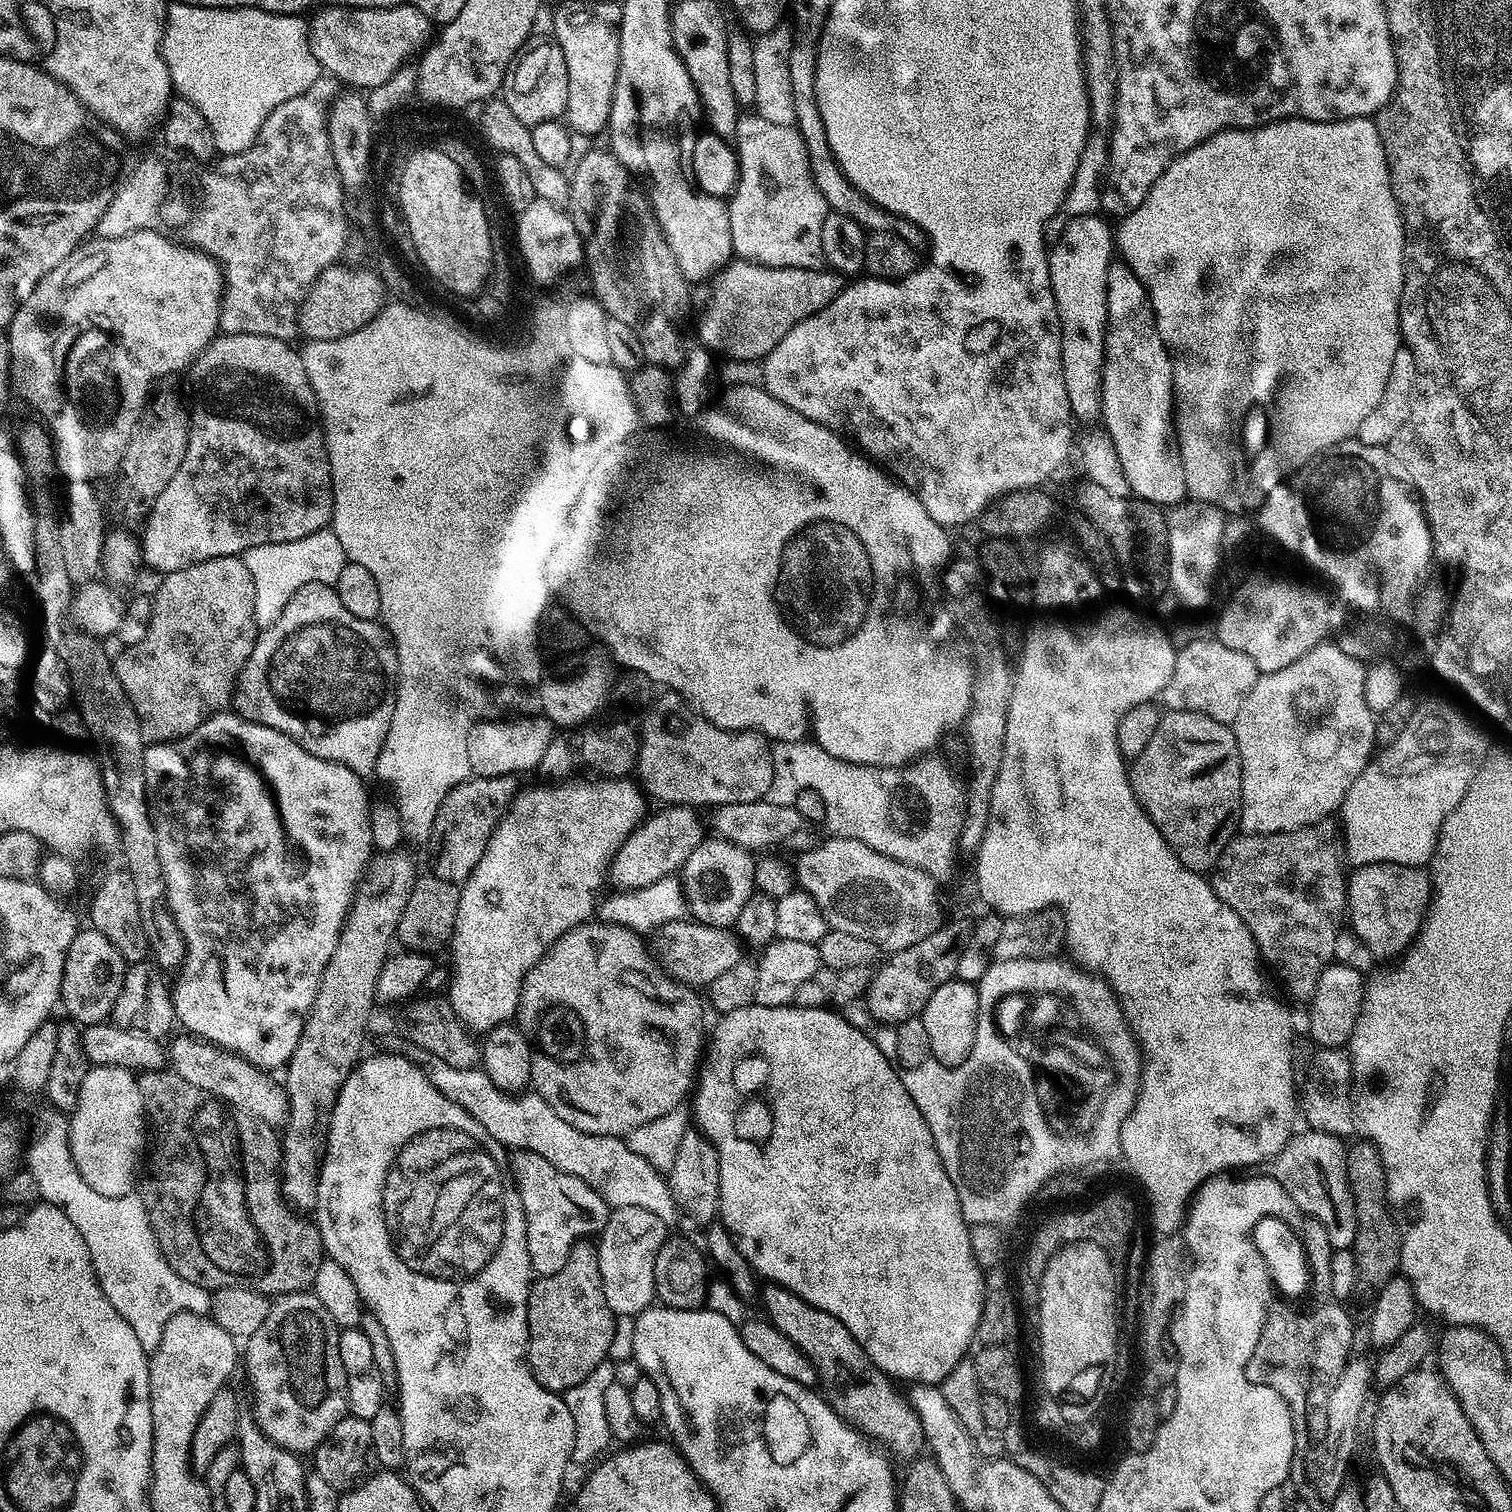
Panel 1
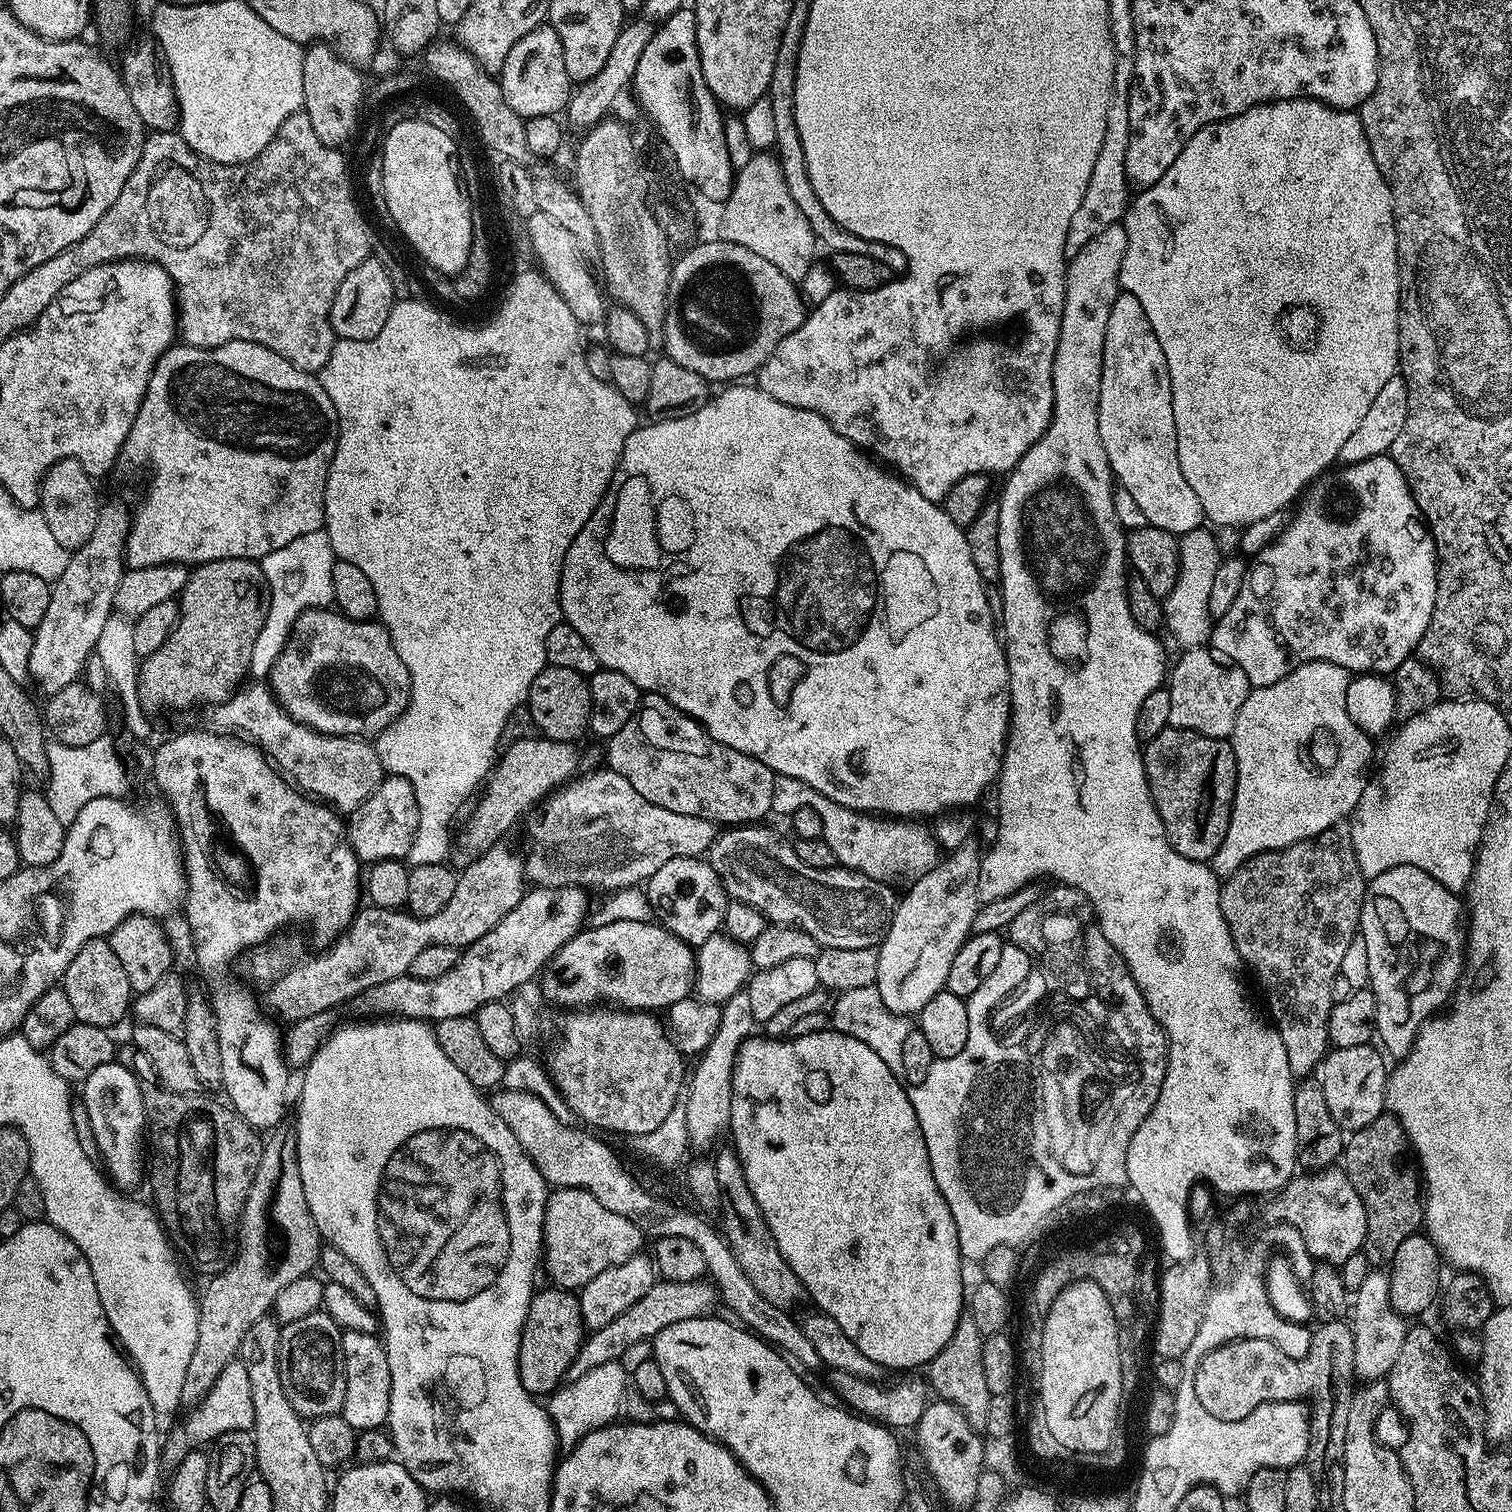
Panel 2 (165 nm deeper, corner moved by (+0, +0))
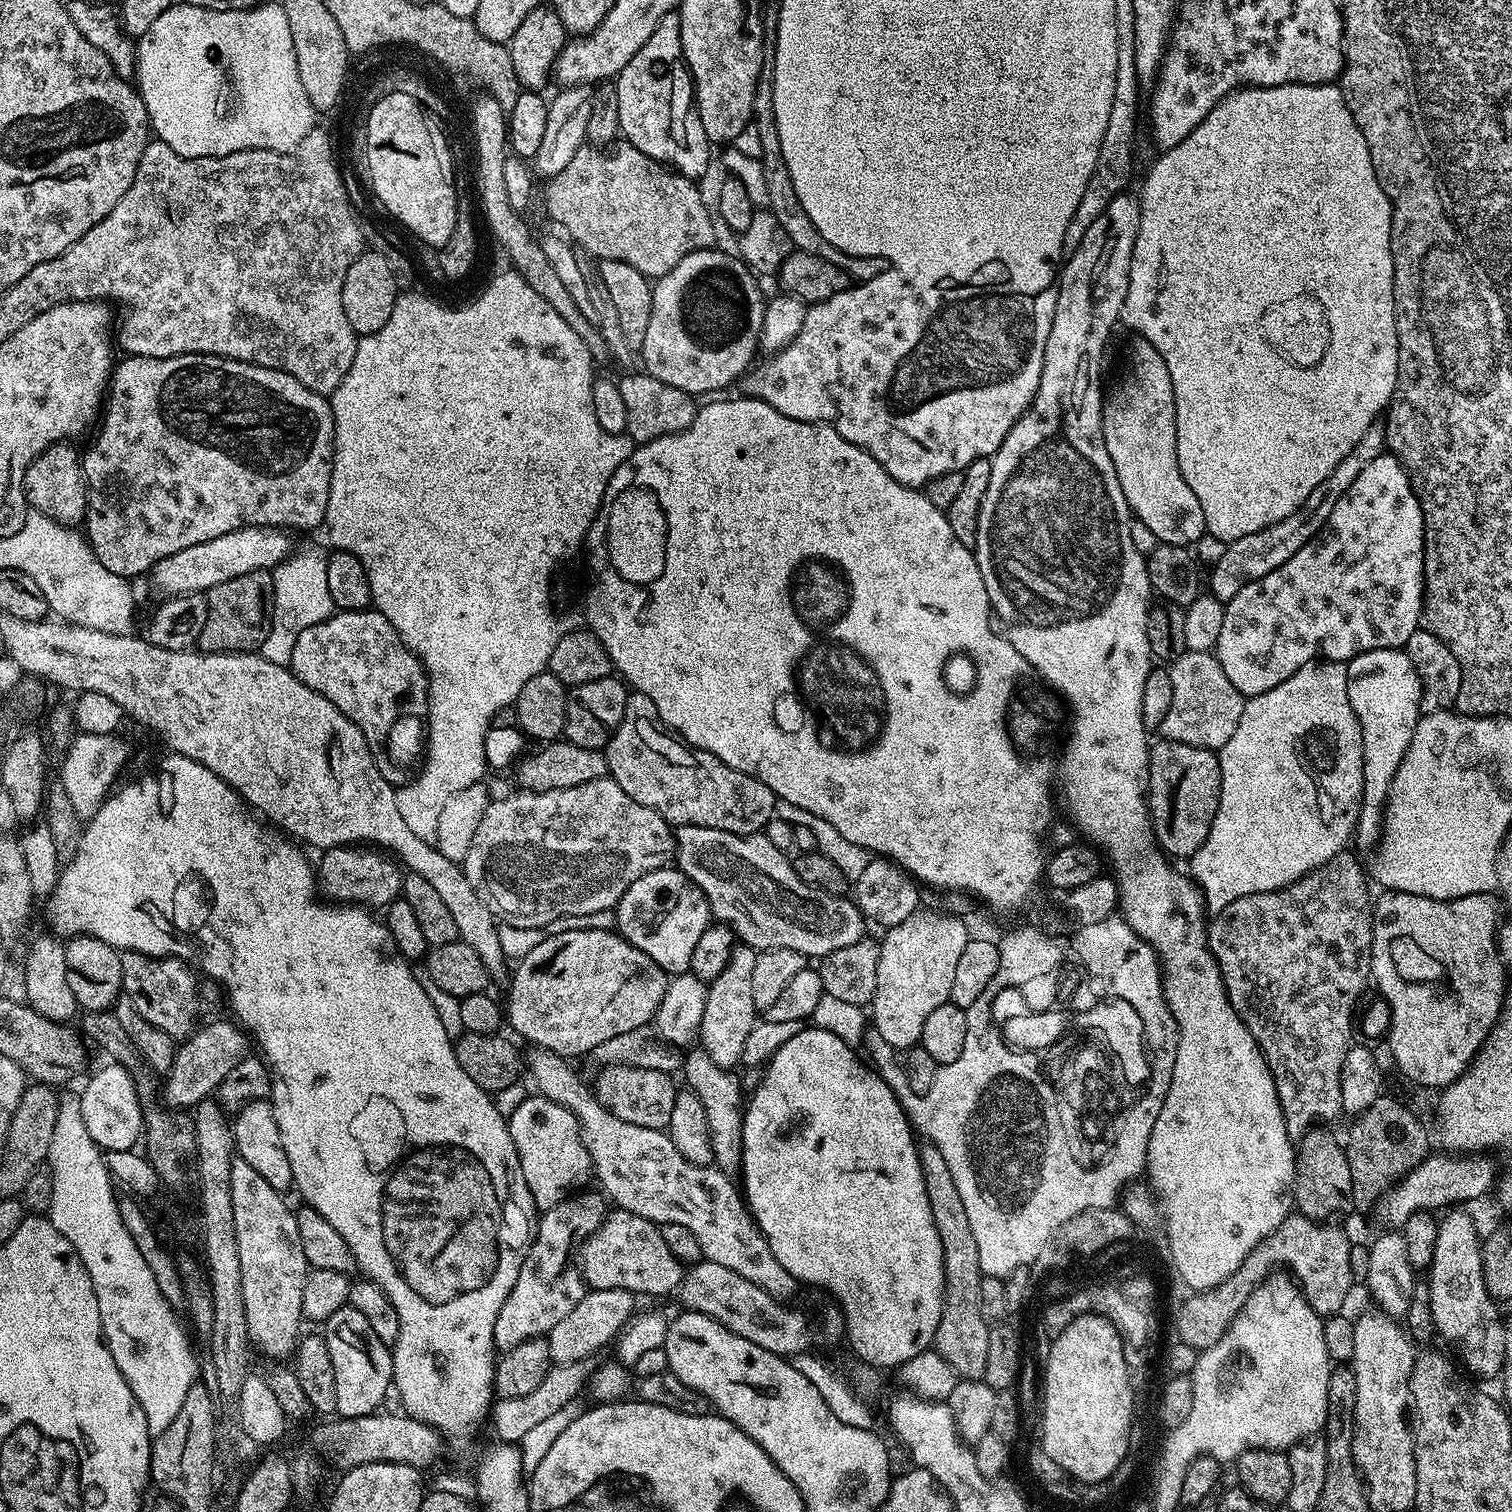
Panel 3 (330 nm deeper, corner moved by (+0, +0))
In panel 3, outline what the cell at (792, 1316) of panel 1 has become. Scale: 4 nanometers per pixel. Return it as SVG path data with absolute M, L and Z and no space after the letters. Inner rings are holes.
M692 1046L687 1049L682 1076L688 1079L687 1087L706 1106L706 1123L710 1126L710 1146L713 1148L715 1167L730 1178L741 1171L744 1163L744 1108L746 1096L741 1089L741 1077L735 1071L718 1066L714 1058L702 1046ZM741 1103L741 1104L740 1104Z

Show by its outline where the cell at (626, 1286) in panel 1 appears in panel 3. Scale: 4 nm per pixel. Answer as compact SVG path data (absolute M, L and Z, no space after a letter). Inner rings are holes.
M593 1288L585 1291L582 1302L554 1326L546 1334L550 1354L557 1364L569 1364L579 1360L592 1358L599 1348L604 1347L619 1337L622 1329L633 1319L632 1307L636 1304L637 1297L633 1293L621 1288Z

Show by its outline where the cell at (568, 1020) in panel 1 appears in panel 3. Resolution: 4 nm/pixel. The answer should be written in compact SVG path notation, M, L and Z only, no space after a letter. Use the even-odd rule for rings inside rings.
M610 1064L601 1067L598 1075L600 1077L594 1083L595 1094L614 1115L634 1126L667 1129L678 1091L677 1085L672 1085L673 1077L669 1073L635 1068L629 1064Z

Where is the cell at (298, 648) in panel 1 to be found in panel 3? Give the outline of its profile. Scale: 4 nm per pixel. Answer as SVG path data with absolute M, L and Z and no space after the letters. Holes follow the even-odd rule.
M375 610L337 611L327 620L302 630L302 634L298 634L298 642L294 642L290 671L303 684L310 686L310 690L334 702L334 706L338 706L338 710L342 710L342 714L346 714L350 722L360 727L368 740L368 748L377 761L385 765L388 763L392 768L408 768L416 759L416 763L421 759L422 749L426 744L424 719L428 714L428 676L424 672L422 661L402 642L398 630L390 626L390 622L383 614ZM412 719L416 721L411 728L408 720ZM411 732L412 740L404 740Z

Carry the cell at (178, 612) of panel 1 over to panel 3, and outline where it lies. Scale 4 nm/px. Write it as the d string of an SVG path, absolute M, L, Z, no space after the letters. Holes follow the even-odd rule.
M271 571L242 574L242 578L230 578L222 586L214 586L206 594L208 617L206 626L198 641L202 652L256 652L262 646L266 634L270 634L272 625Z

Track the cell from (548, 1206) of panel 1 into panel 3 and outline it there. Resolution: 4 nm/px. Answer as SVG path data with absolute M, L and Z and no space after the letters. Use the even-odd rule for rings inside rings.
M623 1210L605 1216L603 1226L583 1241L578 1259L585 1285L589 1289L621 1288L641 1297L675 1293L686 1271L685 1265L674 1258L674 1254L670 1254L666 1242L662 1242L657 1225L638 1214Z

